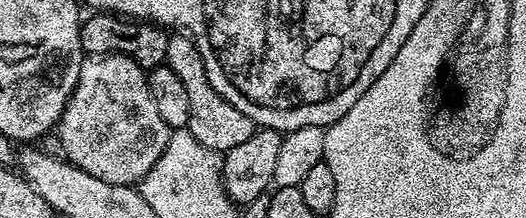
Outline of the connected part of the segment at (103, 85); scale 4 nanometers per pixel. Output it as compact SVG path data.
M90 56L80 65L78 82L68 95L60 123L54 129L60 135L59 151L63 153L69 164L77 164L86 174L94 174L94 178L102 178L102 182L115 184L139 185L145 174L152 169L154 162L162 158L168 145L170 129L158 110L154 107L154 98L150 94L150 86L145 69L135 64L129 56Z

